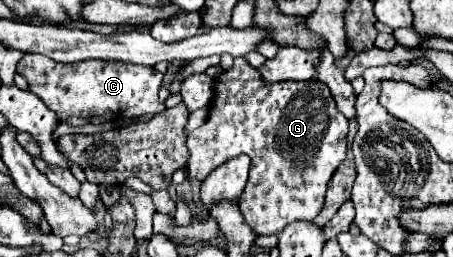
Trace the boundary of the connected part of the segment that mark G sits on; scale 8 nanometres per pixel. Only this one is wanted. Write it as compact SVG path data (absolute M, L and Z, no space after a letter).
M236 57L234 67L216 79L214 101L206 123L188 135L188 177L204 181L208 171L216 169L236 155L246 153L252 159L252 165L248 183L238 201L240 211L256 235L278 235L288 223L296 219L312 221L320 213L324 205L326 185L346 157L346 135L348 119L336 109L330 89L322 81L308 79L270 85L260 79L260 73L252 65L248 65L242 57Z

